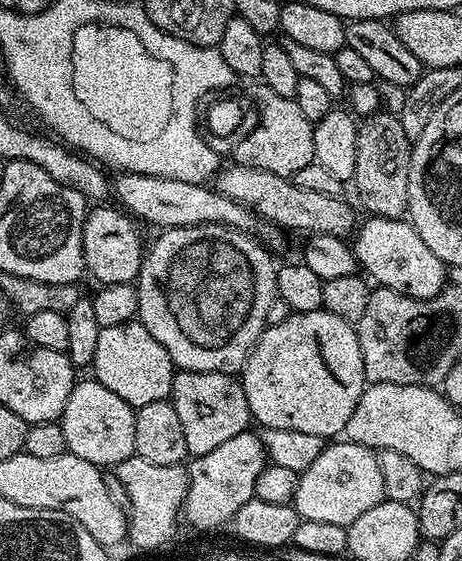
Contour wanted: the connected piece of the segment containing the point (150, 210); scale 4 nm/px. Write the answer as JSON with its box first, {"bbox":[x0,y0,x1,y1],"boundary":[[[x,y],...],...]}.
{"bbox":[116,172,255,230],"boundary":[[[123,172],[116,178],[116,203],[130,217],[138,221],[146,220],[149,224],[158,224],[158,229],[161,230],[190,228],[200,224],[226,224],[229,228],[249,230],[255,223],[255,217],[249,209],[205,184],[179,182],[162,176],[140,176],[134,172]]]}

